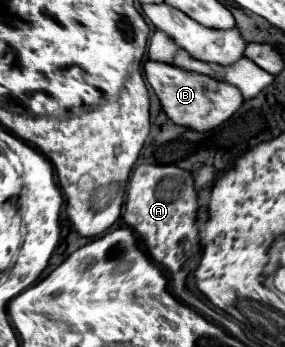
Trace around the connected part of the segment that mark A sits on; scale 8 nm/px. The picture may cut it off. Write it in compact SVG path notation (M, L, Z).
M140 164L128 180L122 220L144 242L150 258L176 274L184 268L186 246L184 240L196 232L198 192L194 190L192 174L172 164Z

